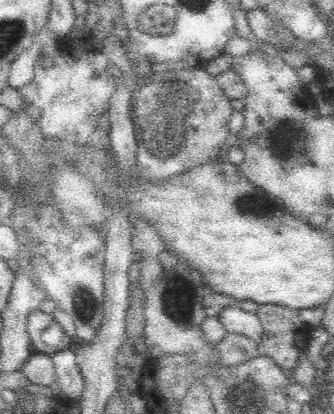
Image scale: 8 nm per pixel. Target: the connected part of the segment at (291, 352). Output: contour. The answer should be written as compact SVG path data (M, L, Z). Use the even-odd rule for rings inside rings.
M260 305L256 313L262 323L262 335L256 343L260 357L270 357L282 373L292 373L308 345L312 325L302 323L296 309L280 305Z

